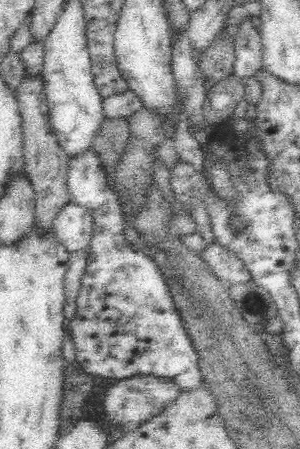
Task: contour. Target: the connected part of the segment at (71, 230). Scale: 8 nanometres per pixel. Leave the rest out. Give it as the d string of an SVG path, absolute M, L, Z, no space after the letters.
M66 203L55 216L52 227L56 237L70 252L88 247L92 242L92 213L76 204Z

